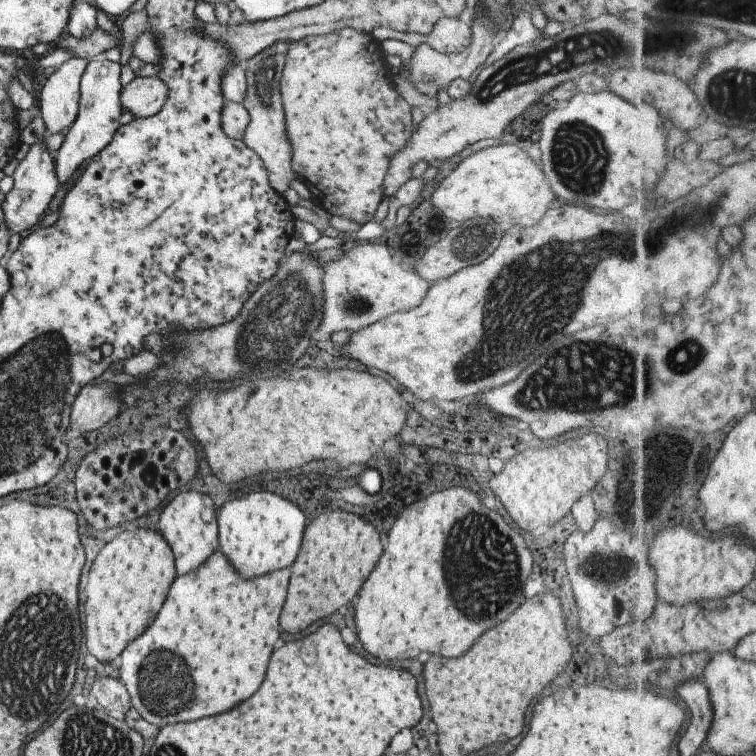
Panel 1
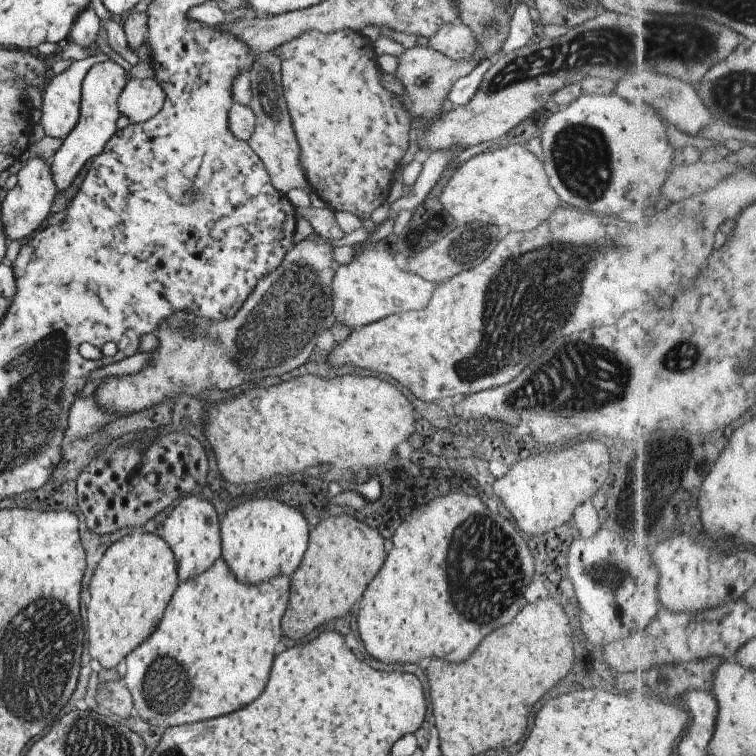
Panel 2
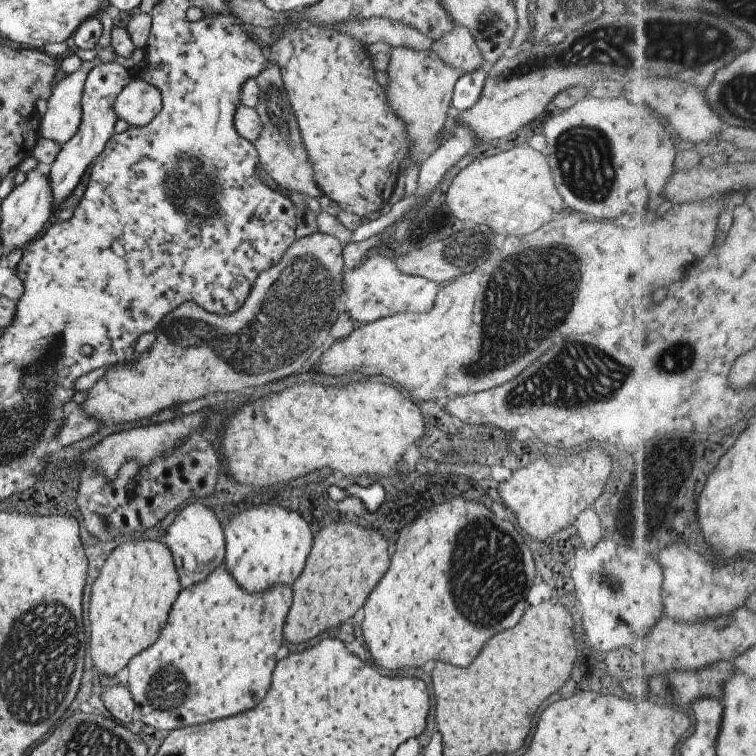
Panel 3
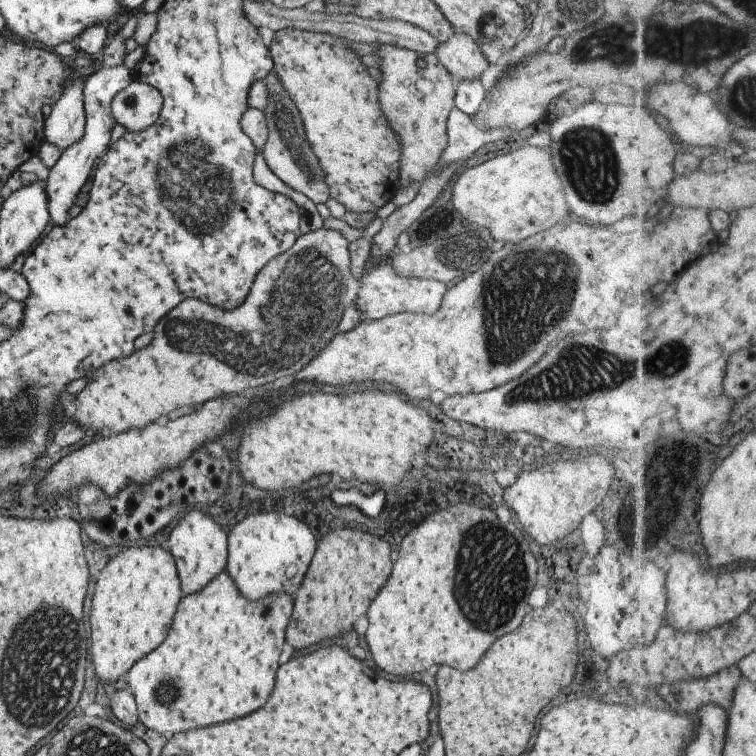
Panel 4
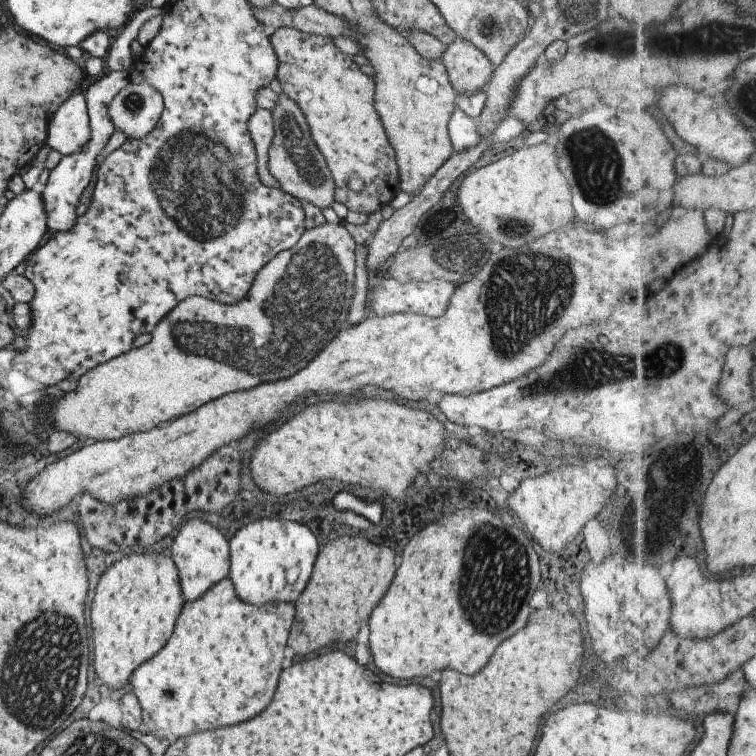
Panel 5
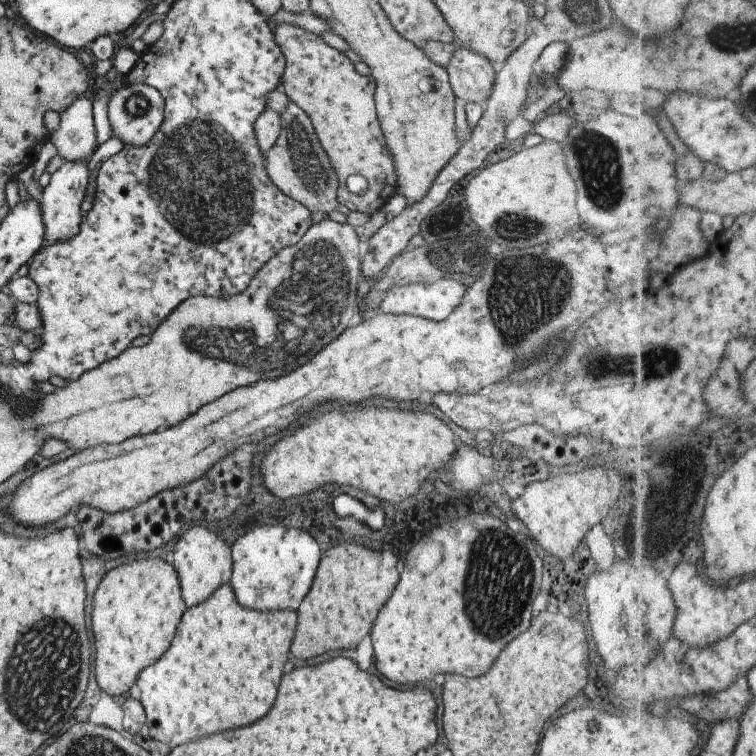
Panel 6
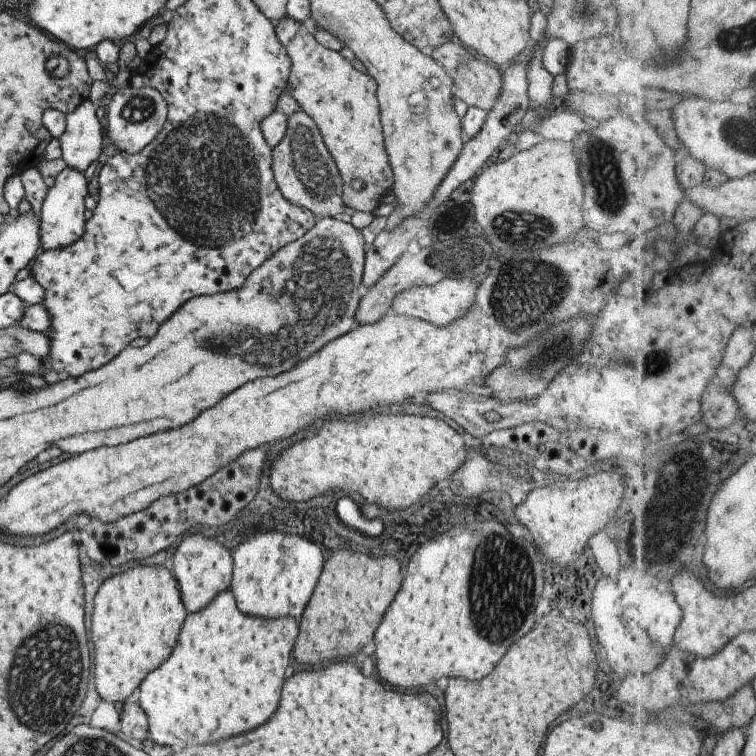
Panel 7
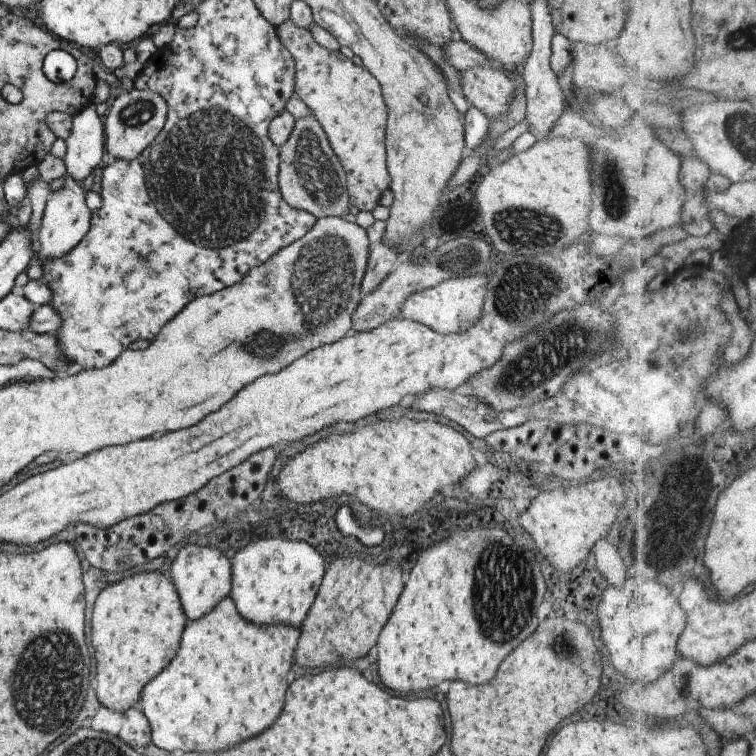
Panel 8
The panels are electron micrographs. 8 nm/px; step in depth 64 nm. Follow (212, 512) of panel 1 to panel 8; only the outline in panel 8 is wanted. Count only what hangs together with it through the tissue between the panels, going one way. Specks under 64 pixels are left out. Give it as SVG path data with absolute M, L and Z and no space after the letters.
M185 545L179 552L168 570L168 576L176 587L179 599L187 616L187 619L195 621L196 619L206 616L209 612L212 612L212 608L216 606L221 600L231 595L231 561L222 554L219 549L200 547L197 545Z

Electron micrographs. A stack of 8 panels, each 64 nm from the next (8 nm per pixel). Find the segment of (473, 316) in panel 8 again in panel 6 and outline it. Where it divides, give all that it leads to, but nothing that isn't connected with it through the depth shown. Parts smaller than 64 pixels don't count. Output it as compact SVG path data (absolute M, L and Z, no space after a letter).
M442 277L427 285L424 283L414 283L406 286L392 287L385 294L378 312L395 315L414 315L433 320L434 322L442 322L460 306L468 285L464 284L463 279Z

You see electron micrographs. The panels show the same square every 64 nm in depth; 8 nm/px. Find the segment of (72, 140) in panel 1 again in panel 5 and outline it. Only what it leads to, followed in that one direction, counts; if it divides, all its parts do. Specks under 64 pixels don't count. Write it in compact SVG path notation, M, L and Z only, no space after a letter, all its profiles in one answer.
M129 71L106 72L98 78L89 78L86 82L84 94L87 100L91 139L78 152L63 156L58 166L50 171L48 182L41 194L47 216L49 235L71 231L77 223L76 207L80 203L80 195L83 194L86 186L90 183L94 166L100 162L102 148L106 146L115 130L115 126L109 117L109 104L129 82Z

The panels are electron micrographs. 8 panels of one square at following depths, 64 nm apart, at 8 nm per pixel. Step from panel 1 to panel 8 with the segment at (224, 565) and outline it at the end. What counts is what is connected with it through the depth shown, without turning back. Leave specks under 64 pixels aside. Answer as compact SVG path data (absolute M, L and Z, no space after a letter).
M230 597L221 600L212 612L187 624L180 652L141 692L136 708L148 719L151 739L168 752L222 752L238 742L250 740L270 728L280 716L286 700L286 674L294 662L300 630L288 625L256 626L246 622Z

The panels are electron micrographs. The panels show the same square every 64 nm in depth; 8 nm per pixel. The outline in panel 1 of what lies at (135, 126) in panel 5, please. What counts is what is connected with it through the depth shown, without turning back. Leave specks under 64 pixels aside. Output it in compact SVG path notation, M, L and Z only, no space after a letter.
M137 74L119 96L121 108L128 110L134 119L155 116L164 107L168 88L158 76L144 77Z

